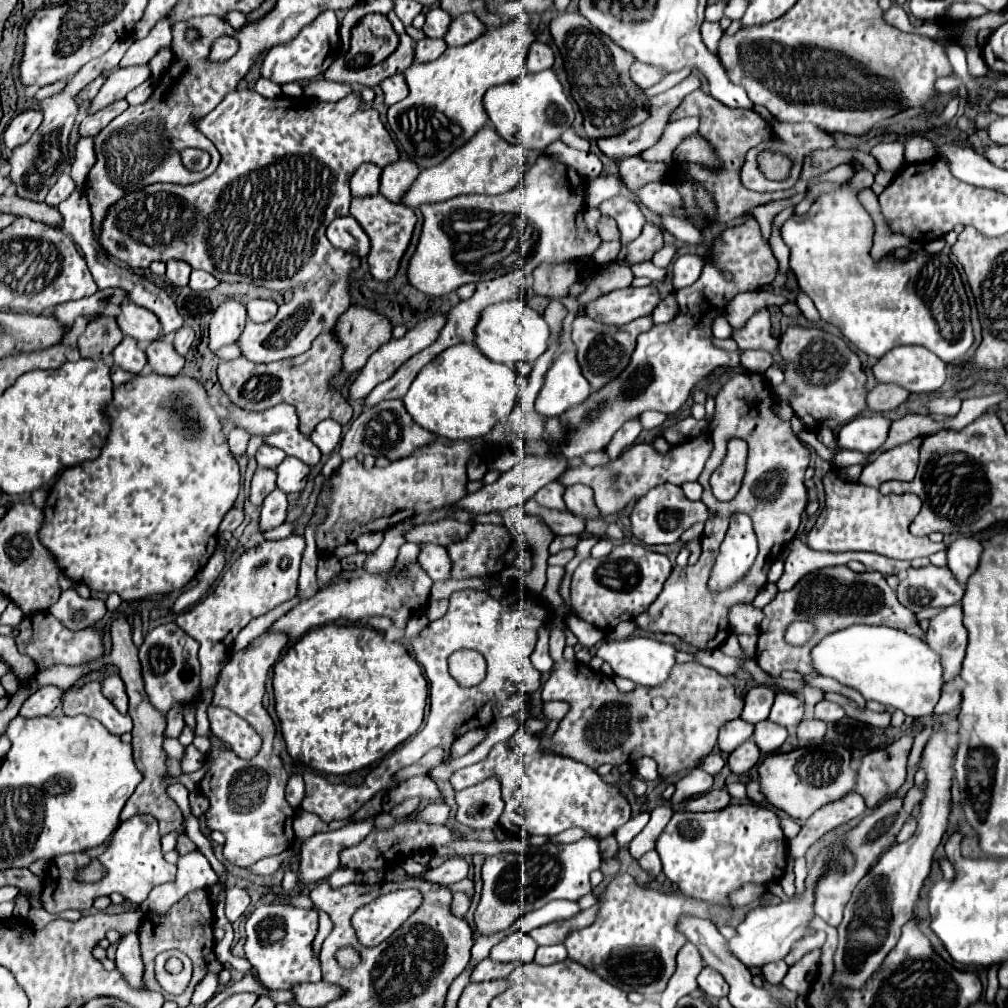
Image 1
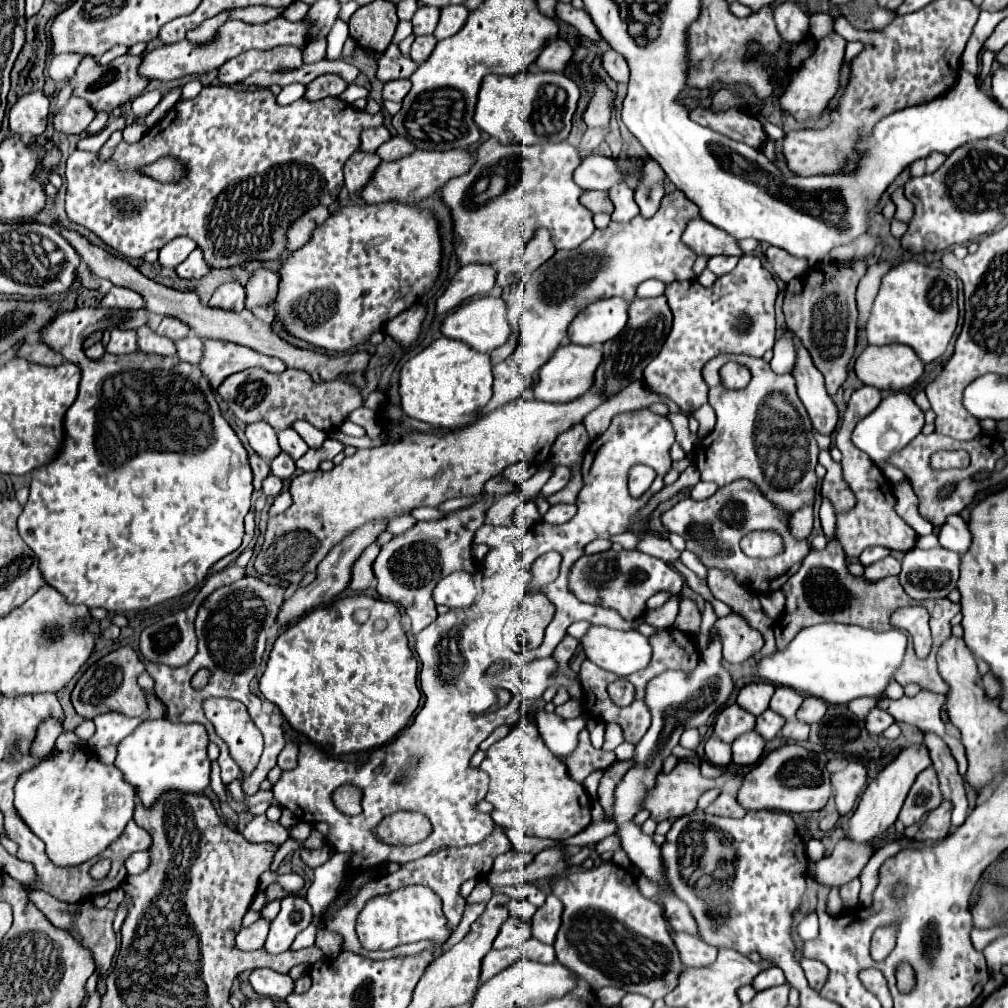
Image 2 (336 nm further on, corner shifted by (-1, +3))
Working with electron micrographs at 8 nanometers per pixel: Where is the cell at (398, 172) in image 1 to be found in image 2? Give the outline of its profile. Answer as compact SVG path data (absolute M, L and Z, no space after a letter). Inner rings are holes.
M392 136L386 144L382 144L376 154L382 158L382 160L398 160L402 156L408 156L414 152L414 144L410 144L410 140L402 138L402 136Z

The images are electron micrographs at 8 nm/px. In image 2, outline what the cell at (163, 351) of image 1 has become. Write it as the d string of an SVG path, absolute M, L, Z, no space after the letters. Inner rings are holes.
M148 326L138 328L138 348L146 354L160 354L160 356L174 356L176 354L174 342L164 336L158 336Z

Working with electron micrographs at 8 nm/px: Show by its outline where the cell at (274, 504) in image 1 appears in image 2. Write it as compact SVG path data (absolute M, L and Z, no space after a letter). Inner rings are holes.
M270 474L270 476L264 480L264 484L262 484L262 492L264 492L266 496L278 496L280 490L282 490L282 480L276 478L276 476L272 476L272 474Z

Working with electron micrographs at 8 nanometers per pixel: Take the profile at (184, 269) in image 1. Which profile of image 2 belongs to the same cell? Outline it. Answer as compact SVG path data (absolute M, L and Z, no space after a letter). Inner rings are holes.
M178 236L174 242L168 242L162 250L160 250L160 264L174 268L178 266L182 260L188 258L188 254L196 248L194 240L186 238L186 236Z

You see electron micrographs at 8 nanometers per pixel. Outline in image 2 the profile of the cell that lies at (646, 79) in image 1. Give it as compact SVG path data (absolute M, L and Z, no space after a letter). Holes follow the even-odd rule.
M606 50L606 52L602 54L602 68L608 72L608 76L610 76L612 80L624 82L624 84L628 82L630 72L628 72L628 64L626 64L626 60L624 60L622 54L618 54L618 52L614 52L614 50Z

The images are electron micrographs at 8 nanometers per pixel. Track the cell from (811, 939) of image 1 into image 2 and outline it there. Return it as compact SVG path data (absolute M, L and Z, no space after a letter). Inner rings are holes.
M802 958L800 964L802 964L804 972L806 972L810 988L814 988L814 990L822 988L822 984L826 982L826 966L822 962L818 962L818 960L806 960L806 958Z

